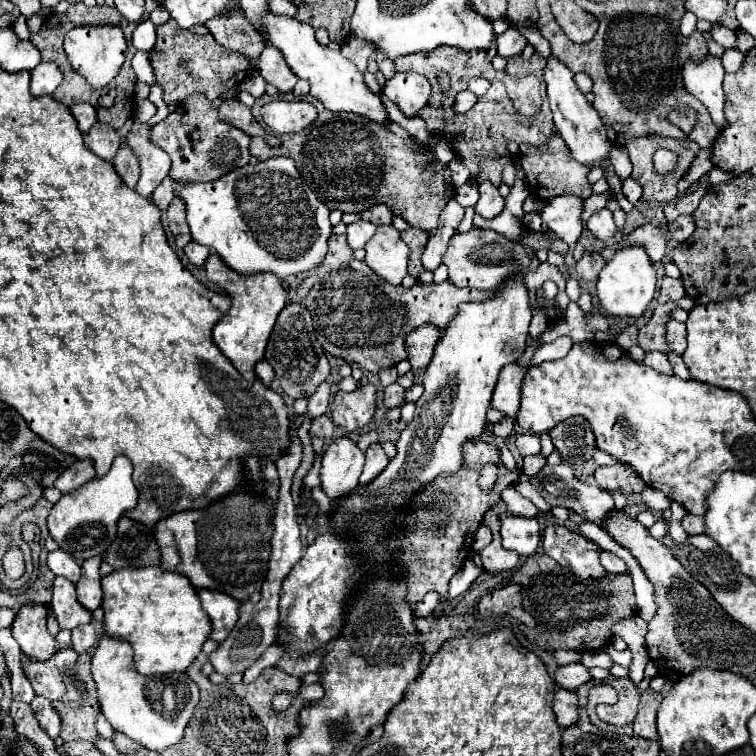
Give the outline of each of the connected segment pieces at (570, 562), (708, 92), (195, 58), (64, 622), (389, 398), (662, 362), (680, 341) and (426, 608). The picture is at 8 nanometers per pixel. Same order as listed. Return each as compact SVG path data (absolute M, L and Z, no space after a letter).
M548 523L542 537L542 549L564 571L572 575L578 575L582 579L606 577L606 569L600 563L602 549L596 543L578 535L576 531L566 529L564 525Z
M708 55L704 61L686 61L682 71L684 87L696 95L706 109L712 115L712 121L718 129L726 127L724 117L724 91L722 91L722 79L724 79L724 67L718 57Z
M174 19L156 27L156 45L150 51L150 61L154 67L156 83L164 91L164 103L176 105L192 93L204 91L210 101L218 99L224 91L244 81L250 63L246 63L244 55L234 51L226 51L226 47L218 45L214 37L208 33L204 25L182 29Z
M54 579L54 597L50 609L60 625L60 629L74 629L90 623L92 613L86 611L76 599L76 585L70 579Z
M392 383L384 389L384 405L388 409L394 409L396 405L400 405L404 401L404 389L398 383Z
M652 351L652 353L646 353L644 357L644 363L648 367L652 367L654 371L662 373L662 375L672 375L672 367L668 363L668 357L664 353L658 353L658 351Z
M670 319L666 323L666 341L668 341L668 345L674 353L682 355L684 349L686 349L686 325Z
M426 593L416 605L414 605L414 617L426 617L430 615L438 605L438 593Z

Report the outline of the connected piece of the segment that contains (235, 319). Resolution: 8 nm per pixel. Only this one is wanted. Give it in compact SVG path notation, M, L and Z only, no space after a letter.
M210 255L206 259L204 271L206 271L208 281L220 285L224 293L232 299L232 305L226 311L226 315L214 325L212 339L218 345L218 349L230 359L230 363L238 369L238 373L246 381L254 381L256 379L254 365L264 359L268 337L272 333L272 327L280 311L286 307L288 293L282 287L282 281L270 273L258 273L250 279L248 277L242 279L242 275L236 275L232 269L222 265L222 259L218 259L218 255Z

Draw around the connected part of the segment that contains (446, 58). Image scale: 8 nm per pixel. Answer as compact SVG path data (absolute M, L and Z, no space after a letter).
M436 47L434 51L428 51L428 53L414 53L414 55L402 55L398 59L394 59L396 63L396 71L412 71L412 73L420 73L424 75L428 81L432 81L434 89L438 87L438 81L436 81L436 71L448 71L450 73L450 91L448 95L440 95L440 93L434 93L434 97L438 95L440 99L432 99L434 107L452 107L454 105L454 95L460 91L460 89L466 89L468 81L472 77L484 77L484 79L494 79L498 77L496 69L492 67L492 63L488 61L488 55L486 51L462 51L458 47Z

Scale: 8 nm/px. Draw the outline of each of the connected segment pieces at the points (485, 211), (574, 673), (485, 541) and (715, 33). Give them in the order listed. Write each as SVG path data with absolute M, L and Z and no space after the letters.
M484 181L478 185L478 191L480 191L480 199L478 203L474 205L474 211L476 215L484 217L484 219L494 219L502 209L504 209L504 199L502 195L498 193L498 189L490 183L490 181Z
M570 663L564 667L558 667L554 673L554 681L558 687L568 689L568 691L576 691L582 683L590 681L590 671L582 665L582 663Z
M481 525L474 535L472 549L480 552L484 547L488 546L492 540L493 535L490 529L485 525Z
M714 25L712 29L712 37L716 43L720 43L724 49L736 49L736 35L734 31L722 27L722 25Z

